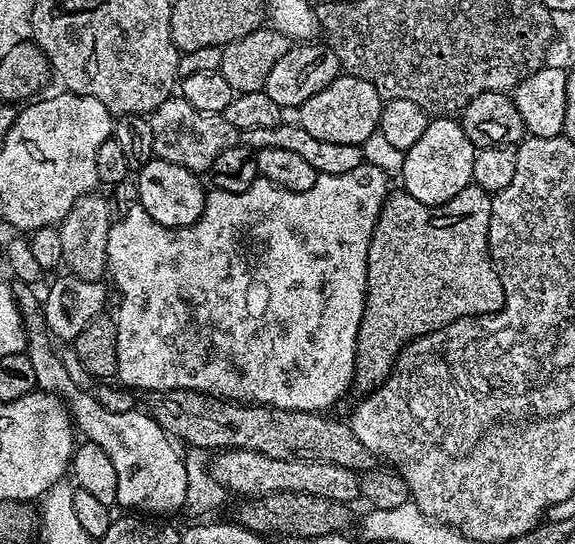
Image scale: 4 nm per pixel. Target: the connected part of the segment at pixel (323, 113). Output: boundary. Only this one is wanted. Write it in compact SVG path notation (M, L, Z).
M346 73L338 75L327 89L319 89L315 97L307 97L299 109L299 125L311 133L311 137L319 137L319 141L335 141L335 145L355 145L360 147L371 137L371 133L379 130L381 125L382 97L376 92L370 81Z

